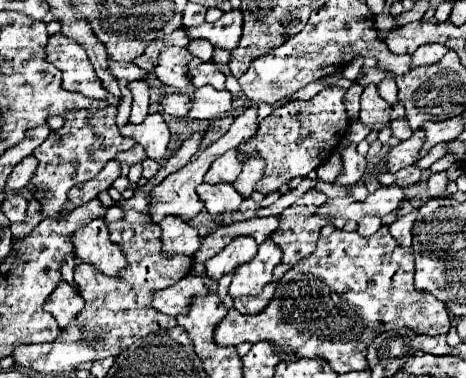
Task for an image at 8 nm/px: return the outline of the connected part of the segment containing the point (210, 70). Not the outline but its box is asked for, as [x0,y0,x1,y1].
[190,63,226,91]

